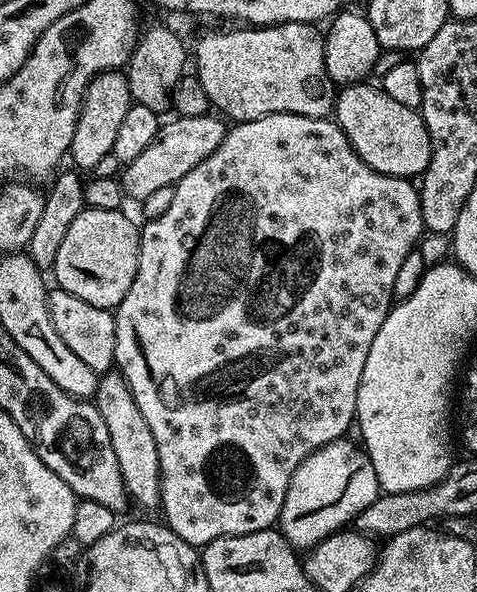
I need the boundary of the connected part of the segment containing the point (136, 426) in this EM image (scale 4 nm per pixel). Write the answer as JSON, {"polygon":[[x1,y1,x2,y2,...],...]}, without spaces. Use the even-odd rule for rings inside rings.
{"polygon":[[106,371,98,378,92,398,92,404,100,411,100,419,104,419,104,427,108,427,108,439,112,451,116,451,116,461,120,463,122,479,131,494,138,496,146,509,157,510,160,505,162,488,158,478,158,456,156,441,152,439,152,431,148,431,148,423,144,415,140,415,140,407,132,399,132,391,122,374,117,371]]}

